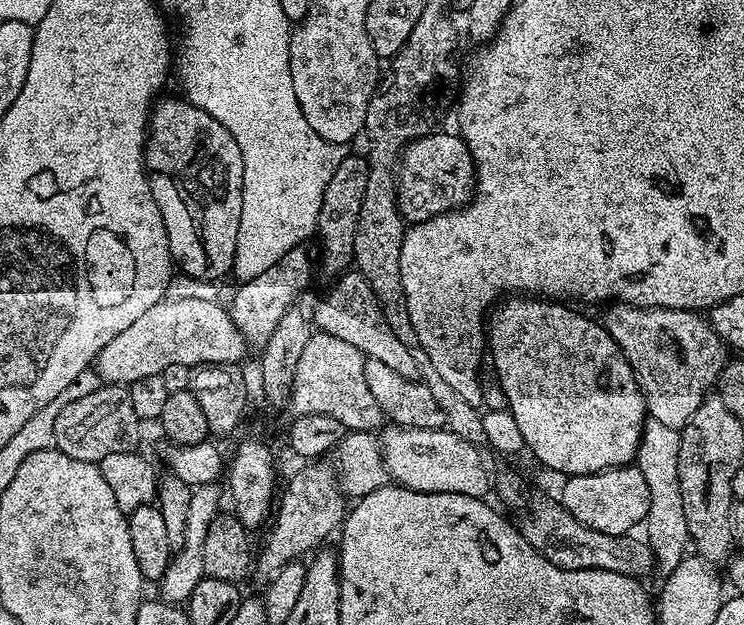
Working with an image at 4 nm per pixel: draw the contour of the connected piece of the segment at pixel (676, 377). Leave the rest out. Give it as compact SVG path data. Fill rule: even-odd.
M613 303L611 306L605 308L608 309L605 310L604 317L602 317L604 329L608 331L610 338L614 338L614 342L620 347L624 357L628 360L628 364L631 366L633 372L636 373L636 378L640 381L640 389L644 391L644 404L648 408L648 416L653 420L663 422L664 425L671 428L677 430L684 428L686 422L690 422L694 410L698 410L698 406L702 406L702 402L716 387L716 380L719 378L720 372L726 363L726 355L724 356L726 345L723 338L713 330L711 323L705 317L704 320L700 317L703 315L696 312L683 312L677 308L639 308L633 304L617 303Z

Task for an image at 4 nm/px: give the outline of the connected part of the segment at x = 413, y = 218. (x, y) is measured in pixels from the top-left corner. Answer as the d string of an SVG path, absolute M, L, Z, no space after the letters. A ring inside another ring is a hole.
M437 130L429 136L420 136L411 140L402 153L402 167L396 182L396 201L400 212L409 225L420 224L435 216L442 216L454 208L462 208L472 199L476 191L476 163L472 161L470 150L464 139L455 131Z

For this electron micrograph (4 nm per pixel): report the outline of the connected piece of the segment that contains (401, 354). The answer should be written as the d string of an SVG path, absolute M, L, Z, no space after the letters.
M349 270L335 277L333 284L336 285L316 304L315 327L321 332L350 342L350 345L356 346L365 358L390 366L394 374L402 374L402 378L407 380L417 379L414 358L410 355L410 350L406 350L405 344L394 334L394 330L390 330L390 325L382 314L382 306L378 306L378 298L374 298L374 290L370 290L370 282L366 282L366 278L362 278L360 272Z

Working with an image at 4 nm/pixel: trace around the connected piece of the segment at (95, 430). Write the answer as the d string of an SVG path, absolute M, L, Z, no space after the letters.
M104 384L98 390L70 402L64 407L62 414L58 414L54 422L55 447L62 454L70 454L70 458L99 464L102 458L107 458L110 454L137 451L141 447L140 428L142 421L138 414L134 414L127 387Z

